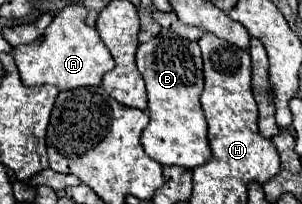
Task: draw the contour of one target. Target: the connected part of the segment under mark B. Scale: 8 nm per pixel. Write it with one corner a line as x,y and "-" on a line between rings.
162,29
158,37
138,45
136,65
146,81
150,123
142,133
142,147
148,157
164,167
178,165
194,169
204,165
212,153
208,147
208,127
200,107
200,93
204,89
202,55
196,41
182,39
170,29

